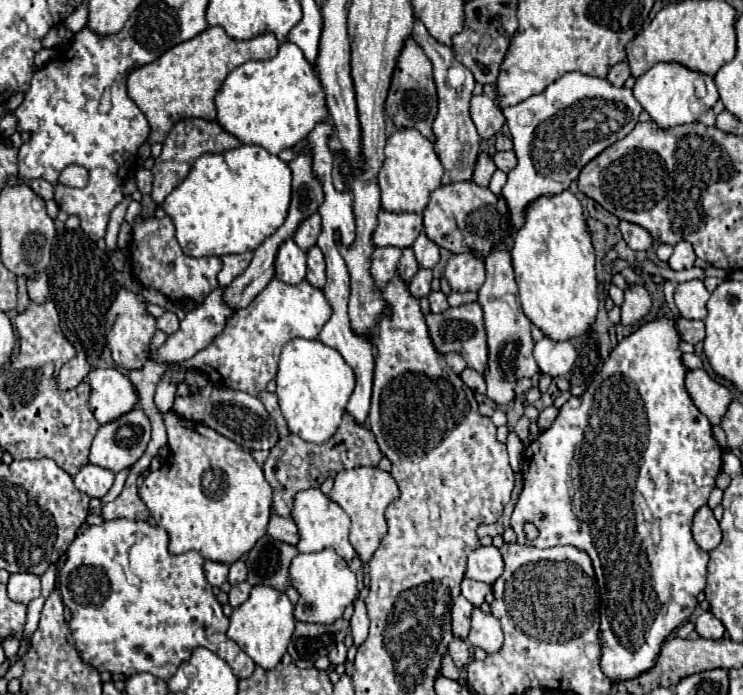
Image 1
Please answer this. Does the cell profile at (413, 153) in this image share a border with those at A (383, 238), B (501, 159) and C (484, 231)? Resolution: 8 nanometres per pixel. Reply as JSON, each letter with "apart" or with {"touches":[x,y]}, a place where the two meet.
{"A":{"touches":[401,211]},"B":"apart","C":{"touches":[429,197]}}

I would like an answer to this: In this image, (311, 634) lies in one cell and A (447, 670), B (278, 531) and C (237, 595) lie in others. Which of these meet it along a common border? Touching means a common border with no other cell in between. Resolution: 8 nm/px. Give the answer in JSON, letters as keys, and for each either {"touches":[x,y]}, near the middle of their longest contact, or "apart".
{"A":"apart","B":"apart","C":"apart"}

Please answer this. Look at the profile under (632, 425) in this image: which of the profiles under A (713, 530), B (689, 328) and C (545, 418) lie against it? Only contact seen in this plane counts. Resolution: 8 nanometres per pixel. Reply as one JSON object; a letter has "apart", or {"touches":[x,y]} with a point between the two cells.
{"A":{"touches":[691,532]},"B":{"touches":[678,331]},"C":{"touches":[551,423]}}

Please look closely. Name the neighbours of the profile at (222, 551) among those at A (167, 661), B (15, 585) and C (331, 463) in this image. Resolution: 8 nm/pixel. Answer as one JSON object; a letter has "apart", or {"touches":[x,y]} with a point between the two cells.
{"A":{"touches":[179,553]},"B":"apart","C":{"touches":[268,484]}}

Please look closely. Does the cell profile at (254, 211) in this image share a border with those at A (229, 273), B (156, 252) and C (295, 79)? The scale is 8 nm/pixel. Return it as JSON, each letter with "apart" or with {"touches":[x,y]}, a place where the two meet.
{"A":{"touches":[237,253]},"B":{"touches":[179,245]},"C":{"touches":[262,147]}}

